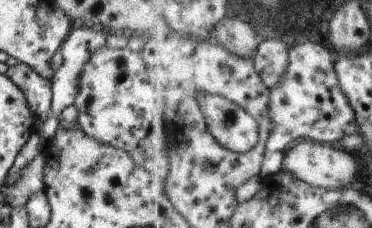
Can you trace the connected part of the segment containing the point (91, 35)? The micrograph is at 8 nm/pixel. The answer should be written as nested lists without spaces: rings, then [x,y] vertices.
[[[88,25],[82,28],[71,28],[70,33],[66,36],[66,39],[61,45],[61,54],[63,55],[63,63],[59,70],[54,72],[54,76],[51,80],[52,88],[52,107],[51,113],[49,113],[48,119],[45,124],[39,129],[40,137],[42,138],[42,150],[44,144],[52,138],[55,131],[60,126],[60,116],[65,107],[74,104],[75,97],[78,95],[78,84],[82,70],[89,62],[90,56],[93,52],[97,52],[100,48],[105,47],[105,39],[107,33],[104,30],[97,30],[91,28]]]

